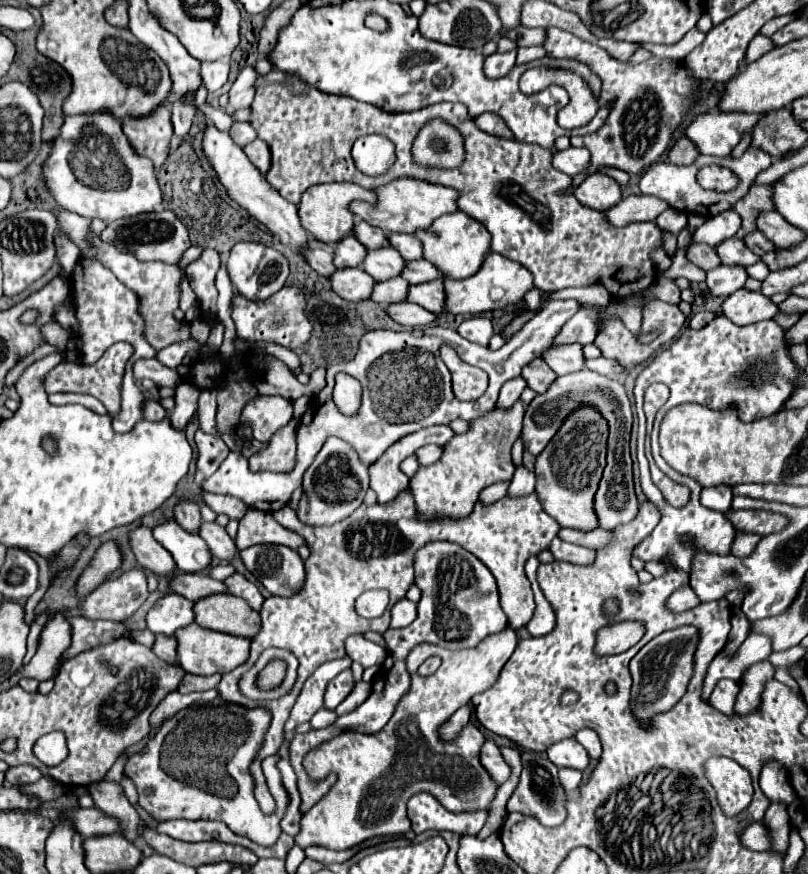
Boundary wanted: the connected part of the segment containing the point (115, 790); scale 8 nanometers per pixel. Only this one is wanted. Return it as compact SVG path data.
M101 780L97 784L91 784L87 790L89 790L89 794L91 794L91 798L99 810L103 810L109 816L117 816L121 820L123 836L133 842L139 836L137 828L139 828L141 820L139 820L135 806L131 806L127 796L123 794L121 784Z

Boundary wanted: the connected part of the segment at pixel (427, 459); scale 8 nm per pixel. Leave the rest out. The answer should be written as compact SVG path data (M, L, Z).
M429 444L429 446L419 448L415 456L419 458L419 464L421 466L429 466L429 464L435 464L443 456L443 448L441 446L435 446L435 444Z

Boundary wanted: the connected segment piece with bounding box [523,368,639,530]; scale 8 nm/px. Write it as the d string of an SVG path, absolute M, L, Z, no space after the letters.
M587 368L559 376L547 394L539 394L533 398L533 402L527 406L525 418L523 418L523 444L531 454L539 454L549 440L557 434L557 428L565 422L565 416L575 412L581 406L593 406L599 408L601 416L605 416L609 424L609 444L607 444L607 466L595 496L595 512L599 518L599 526L605 530L613 530L619 524L631 522L639 512L639 502L635 498L633 488L633 472L631 472L631 456L629 456L629 434L631 434L631 404L625 394L625 388L619 380L611 380L607 376L601 376L597 372L591 372Z

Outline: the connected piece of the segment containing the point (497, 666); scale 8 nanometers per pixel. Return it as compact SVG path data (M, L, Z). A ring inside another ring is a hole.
M507 626L501 632L487 636L473 650L451 652L439 646L419 644L410 652L406 666L413 678L411 690L399 702L395 716L383 730L377 734L343 732L305 756L305 768L313 780L321 780L329 772L335 772L339 778L303 816L301 832L295 836L295 842L301 848L317 844L331 850L345 850L367 838L405 834L411 829L407 802L419 792L429 792L449 812L487 810L499 784L485 772L479 760L485 736L469 723L455 742L441 742L439 726L477 692L483 692L497 682L497 676L515 646L515 630ZM432 656L443 660L439 670L431 676L419 676L419 666Z

